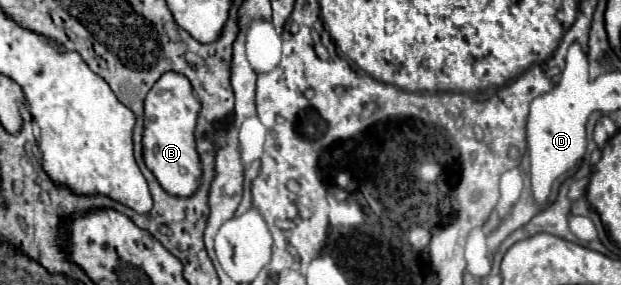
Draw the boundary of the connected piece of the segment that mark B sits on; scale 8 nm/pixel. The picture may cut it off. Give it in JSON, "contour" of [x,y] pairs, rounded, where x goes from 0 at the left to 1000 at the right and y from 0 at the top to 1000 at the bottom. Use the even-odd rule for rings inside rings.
{"contour":[[[266,253],[266,267],[253,281],[233,344],[233,575],[250,611],[259,660],[275,688],[304,695],[320,667],[317,632],[327,611],[314,519],[314,442],[320,393],[324,358],[311,330],[304,281],[298,281],[298,267],[285,267],[285,253]]]}

